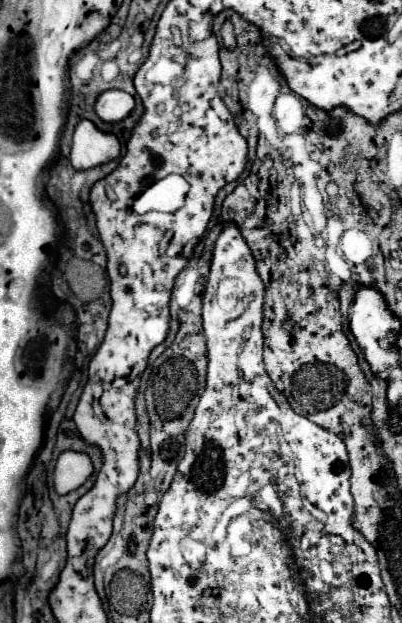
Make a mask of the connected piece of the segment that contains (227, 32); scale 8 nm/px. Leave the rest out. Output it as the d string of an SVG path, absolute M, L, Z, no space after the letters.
M226 21L220 29L220 35L222 35L222 43L226 49L234 49L236 47L236 37L234 37L234 29L232 29L232 23Z

